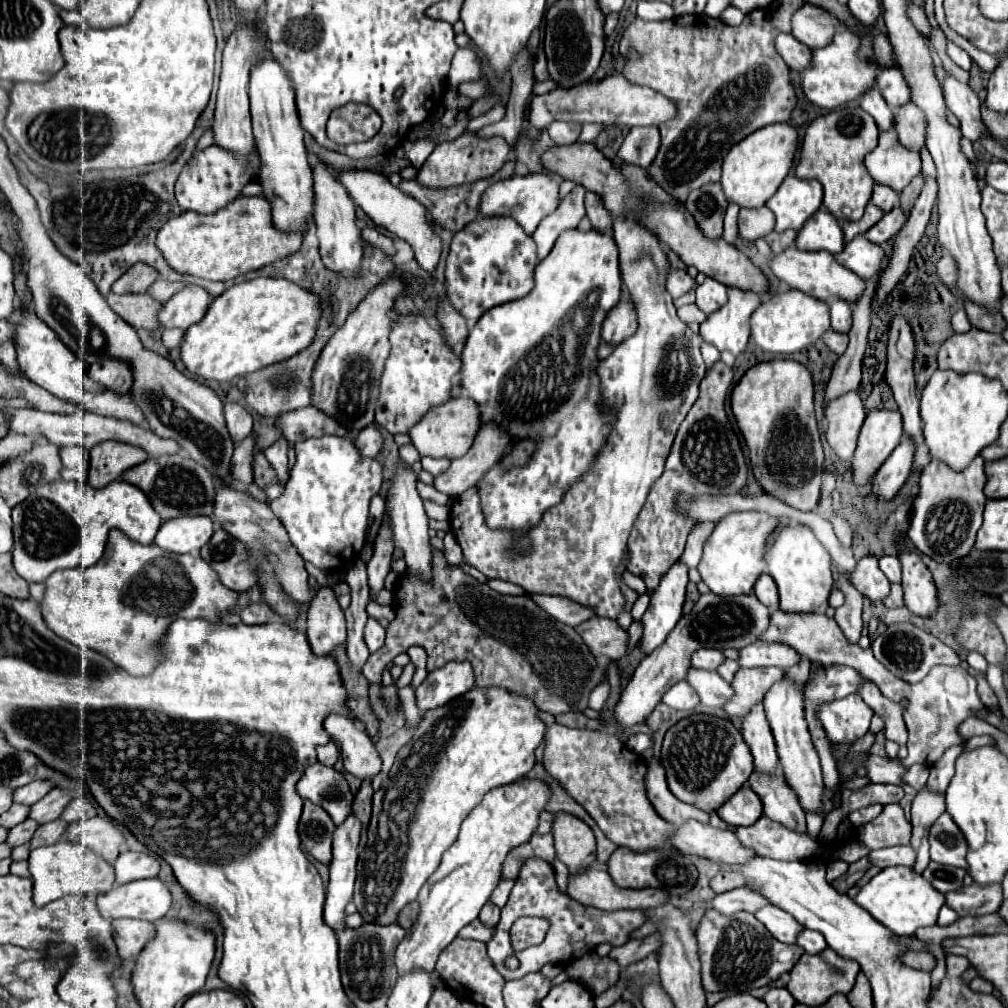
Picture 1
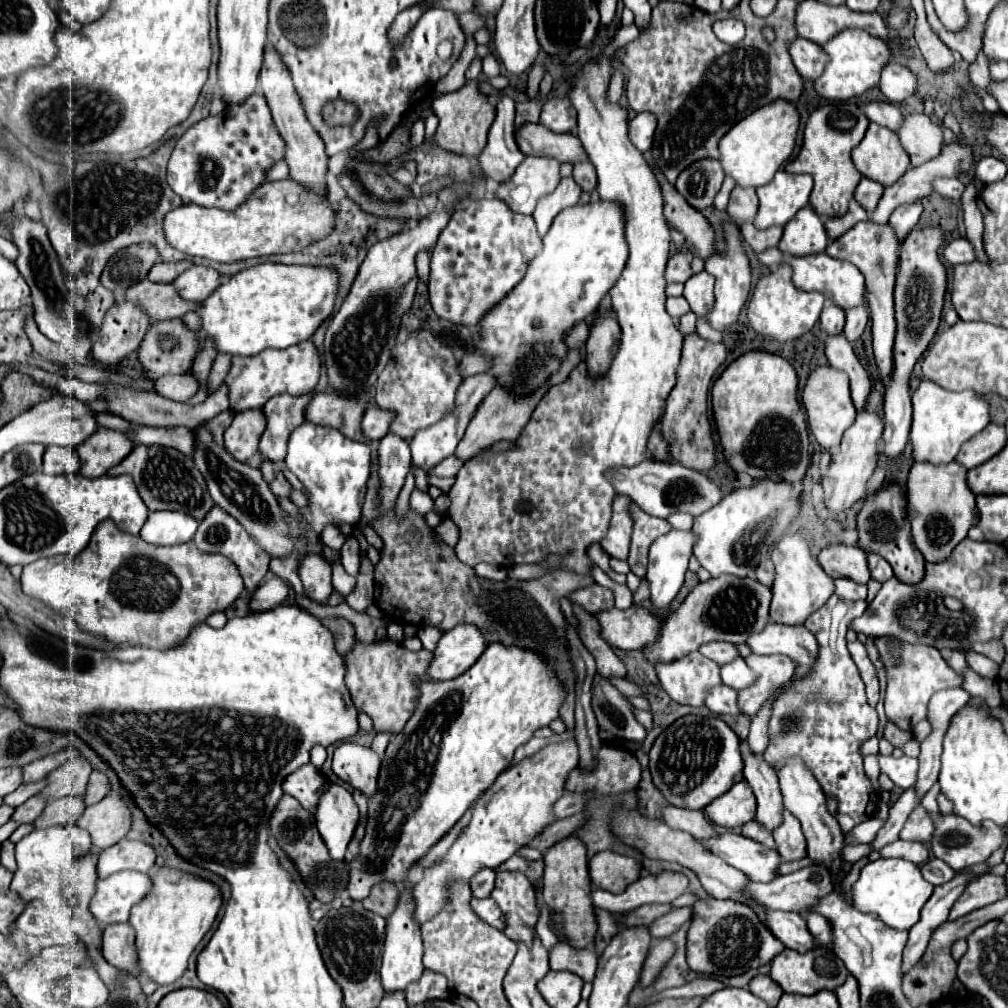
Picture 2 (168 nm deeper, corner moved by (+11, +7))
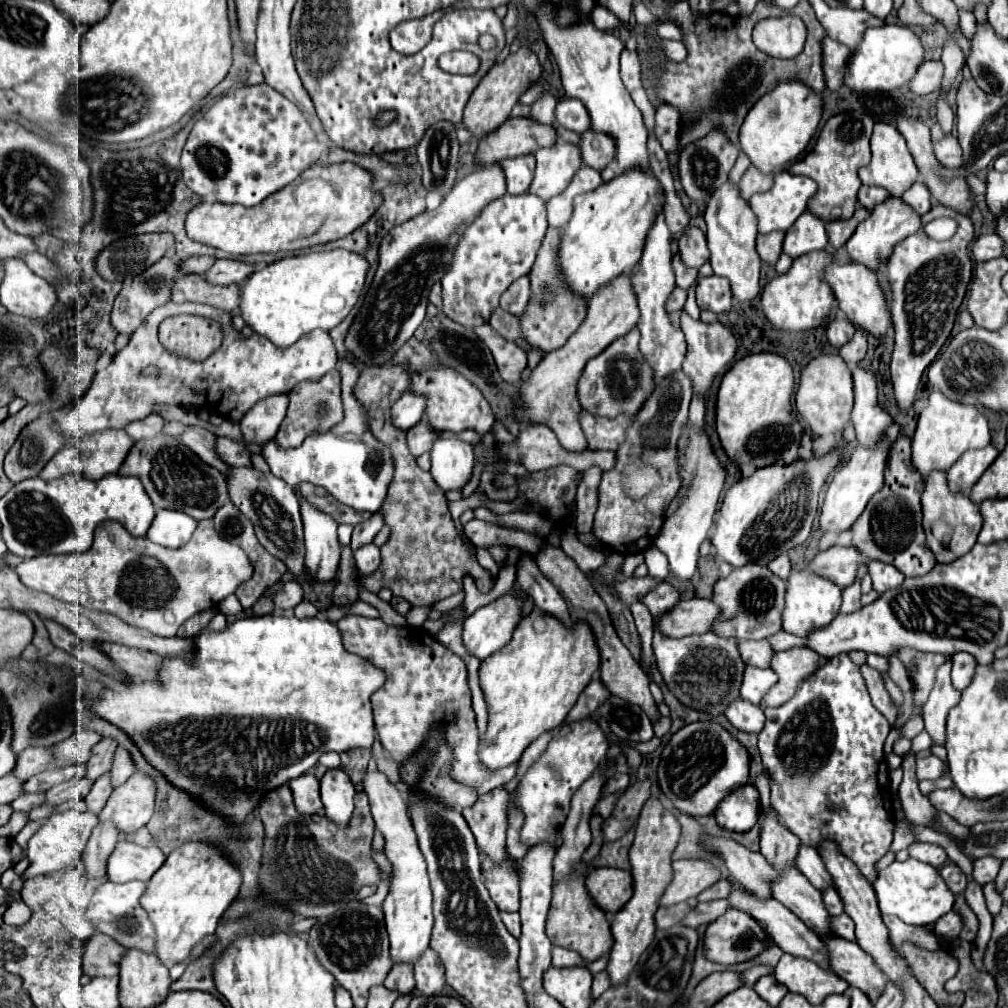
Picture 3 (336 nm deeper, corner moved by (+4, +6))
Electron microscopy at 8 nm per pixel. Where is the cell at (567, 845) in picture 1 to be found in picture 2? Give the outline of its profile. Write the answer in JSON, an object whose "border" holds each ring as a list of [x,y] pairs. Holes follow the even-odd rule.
{"border":[[[566,836],[566,840],[556,842],[544,854],[544,900],[552,906],[562,922],[564,934],[570,938],[568,944],[574,948],[586,948],[594,940],[596,920],[590,900],[592,882],[588,876],[588,856],[586,846],[578,836]]]}

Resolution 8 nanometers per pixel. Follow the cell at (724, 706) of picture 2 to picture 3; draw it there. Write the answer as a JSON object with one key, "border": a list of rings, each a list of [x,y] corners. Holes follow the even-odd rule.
{"border":[[[743,699],[733,701],[733,705],[729,705],[729,709],[725,711],[725,717],[729,719],[729,723],[735,729],[739,729],[743,733],[755,733],[755,735],[759,735],[759,731],[765,725],[763,709],[751,705],[749,701],[743,701]]]}

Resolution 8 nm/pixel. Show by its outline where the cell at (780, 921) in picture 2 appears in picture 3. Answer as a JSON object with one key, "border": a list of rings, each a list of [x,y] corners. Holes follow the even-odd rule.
{"border":[[[831,935],[823,939],[827,943],[833,973],[845,979],[851,987],[861,989],[871,999],[871,1003],[875,1003],[885,991],[885,973],[881,973],[875,961],[857,943]]]}

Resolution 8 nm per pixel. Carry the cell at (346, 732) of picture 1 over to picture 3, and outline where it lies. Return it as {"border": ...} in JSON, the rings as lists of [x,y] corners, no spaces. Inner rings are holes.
{"border":[[[367,771],[363,779],[363,787],[365,793],[369,795],[375,829],[385,839],[385,857],[393,867],[389,893],[383,901],[385,925],[391,939],[391,957],[395,963],[415,963],[417,957],[429,947],[431,927],[433,927],[431,887],[429,887],[425,857],[419,851],[417,835],[413,833],[413,825],[407,815],[407,803],[403,801],[399,789],[393,783],[389,783],[389,779],[381,771],[377,773]]]}

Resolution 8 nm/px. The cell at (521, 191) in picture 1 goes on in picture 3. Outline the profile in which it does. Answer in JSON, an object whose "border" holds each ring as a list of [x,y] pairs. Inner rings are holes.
{"border":[[[557,139],[557,145],[551,145],[549,149],[537,149],[535,157],[537,171],[529,193],[545,201],[565,191],[573,175],[583,167],[579,145],[567,143],[563,139]]]}

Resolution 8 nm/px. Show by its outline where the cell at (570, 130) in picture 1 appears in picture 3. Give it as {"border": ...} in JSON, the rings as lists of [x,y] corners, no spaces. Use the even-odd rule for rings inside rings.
{"border":[[[563,99],[555,109],[555,123],[563,125],[575,133],[585,133],[589,129],[589,113],[577,99]]]}

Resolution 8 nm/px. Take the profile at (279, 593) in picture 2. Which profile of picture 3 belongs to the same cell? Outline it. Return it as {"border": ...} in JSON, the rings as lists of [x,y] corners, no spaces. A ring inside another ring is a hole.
{"border":[[[287,579],[283,583],[283,589],[275,595],[275,607],[283,609],[283,611],[291,611],[295,609],[303,599],[303,589],[295,579]]]}

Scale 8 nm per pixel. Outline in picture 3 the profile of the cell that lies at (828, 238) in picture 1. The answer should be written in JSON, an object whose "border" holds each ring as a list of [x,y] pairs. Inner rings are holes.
{"border":[[[805,211],[797,219],[797,225],[793,225],[793,229],[787,229],[783,241],[783,253],[787,253],[791,259],[825,247],[827,247],[825,225],[819,217],[815,217],[809,211]]]}

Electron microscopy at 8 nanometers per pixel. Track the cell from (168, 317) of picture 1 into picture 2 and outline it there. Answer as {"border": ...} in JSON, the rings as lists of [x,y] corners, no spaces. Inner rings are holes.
{"border":[[[190,266],[172,284],[182,300],[204,302],[218,288],[220,274],[206,266]]]}

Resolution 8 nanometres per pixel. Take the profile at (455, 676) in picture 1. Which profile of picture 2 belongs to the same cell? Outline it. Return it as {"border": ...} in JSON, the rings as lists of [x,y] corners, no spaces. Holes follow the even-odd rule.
{"border":[[[460,624],[446,632],[434,650],[434,660],[428,666],[428,676],[434,682],[452,680],[464,674],[484,652],[486,642],[478,628]]]}

